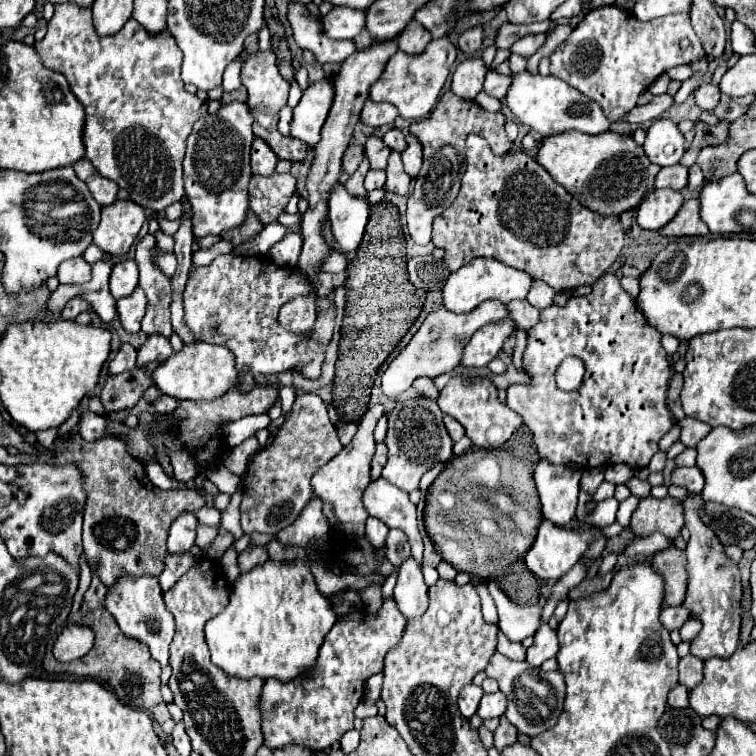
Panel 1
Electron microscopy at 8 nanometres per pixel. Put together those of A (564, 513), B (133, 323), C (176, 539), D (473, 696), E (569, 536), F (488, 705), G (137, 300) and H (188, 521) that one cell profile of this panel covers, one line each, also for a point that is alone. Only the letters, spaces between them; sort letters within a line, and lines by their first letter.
A
B G
C H
D
E
F

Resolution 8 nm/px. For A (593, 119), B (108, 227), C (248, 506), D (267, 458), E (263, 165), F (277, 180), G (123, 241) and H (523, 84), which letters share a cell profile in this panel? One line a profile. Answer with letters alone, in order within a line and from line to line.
A H
B G
C D
E
F

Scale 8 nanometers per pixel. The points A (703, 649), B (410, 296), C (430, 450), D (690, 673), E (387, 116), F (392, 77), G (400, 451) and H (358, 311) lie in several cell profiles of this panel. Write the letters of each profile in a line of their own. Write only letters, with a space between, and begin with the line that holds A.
A
B H
C G
D
E
F

